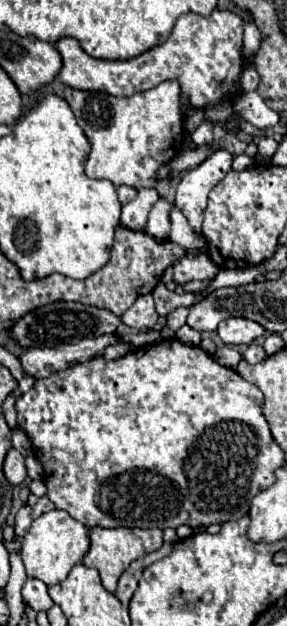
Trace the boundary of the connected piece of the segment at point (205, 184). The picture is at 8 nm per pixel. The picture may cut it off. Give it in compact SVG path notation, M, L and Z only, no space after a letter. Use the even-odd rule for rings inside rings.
M215 150L207 160L203 160L199 166L189 170L179 180L175 206L185 214L185 218L197 232L201 232L207 194L231 170L231 162L233 156L227 150Z

